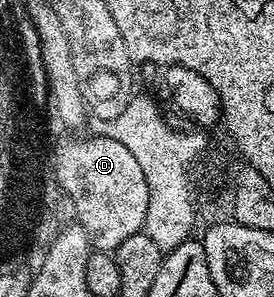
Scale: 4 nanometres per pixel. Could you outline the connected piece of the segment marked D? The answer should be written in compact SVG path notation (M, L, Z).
M95 133L85 143L63 142L59 149L59 177L71 191L70 207L76 210L75 222L87 233L88 242L95 250L115 252L126 237L143 232L150 189L138 157L126 145Z

